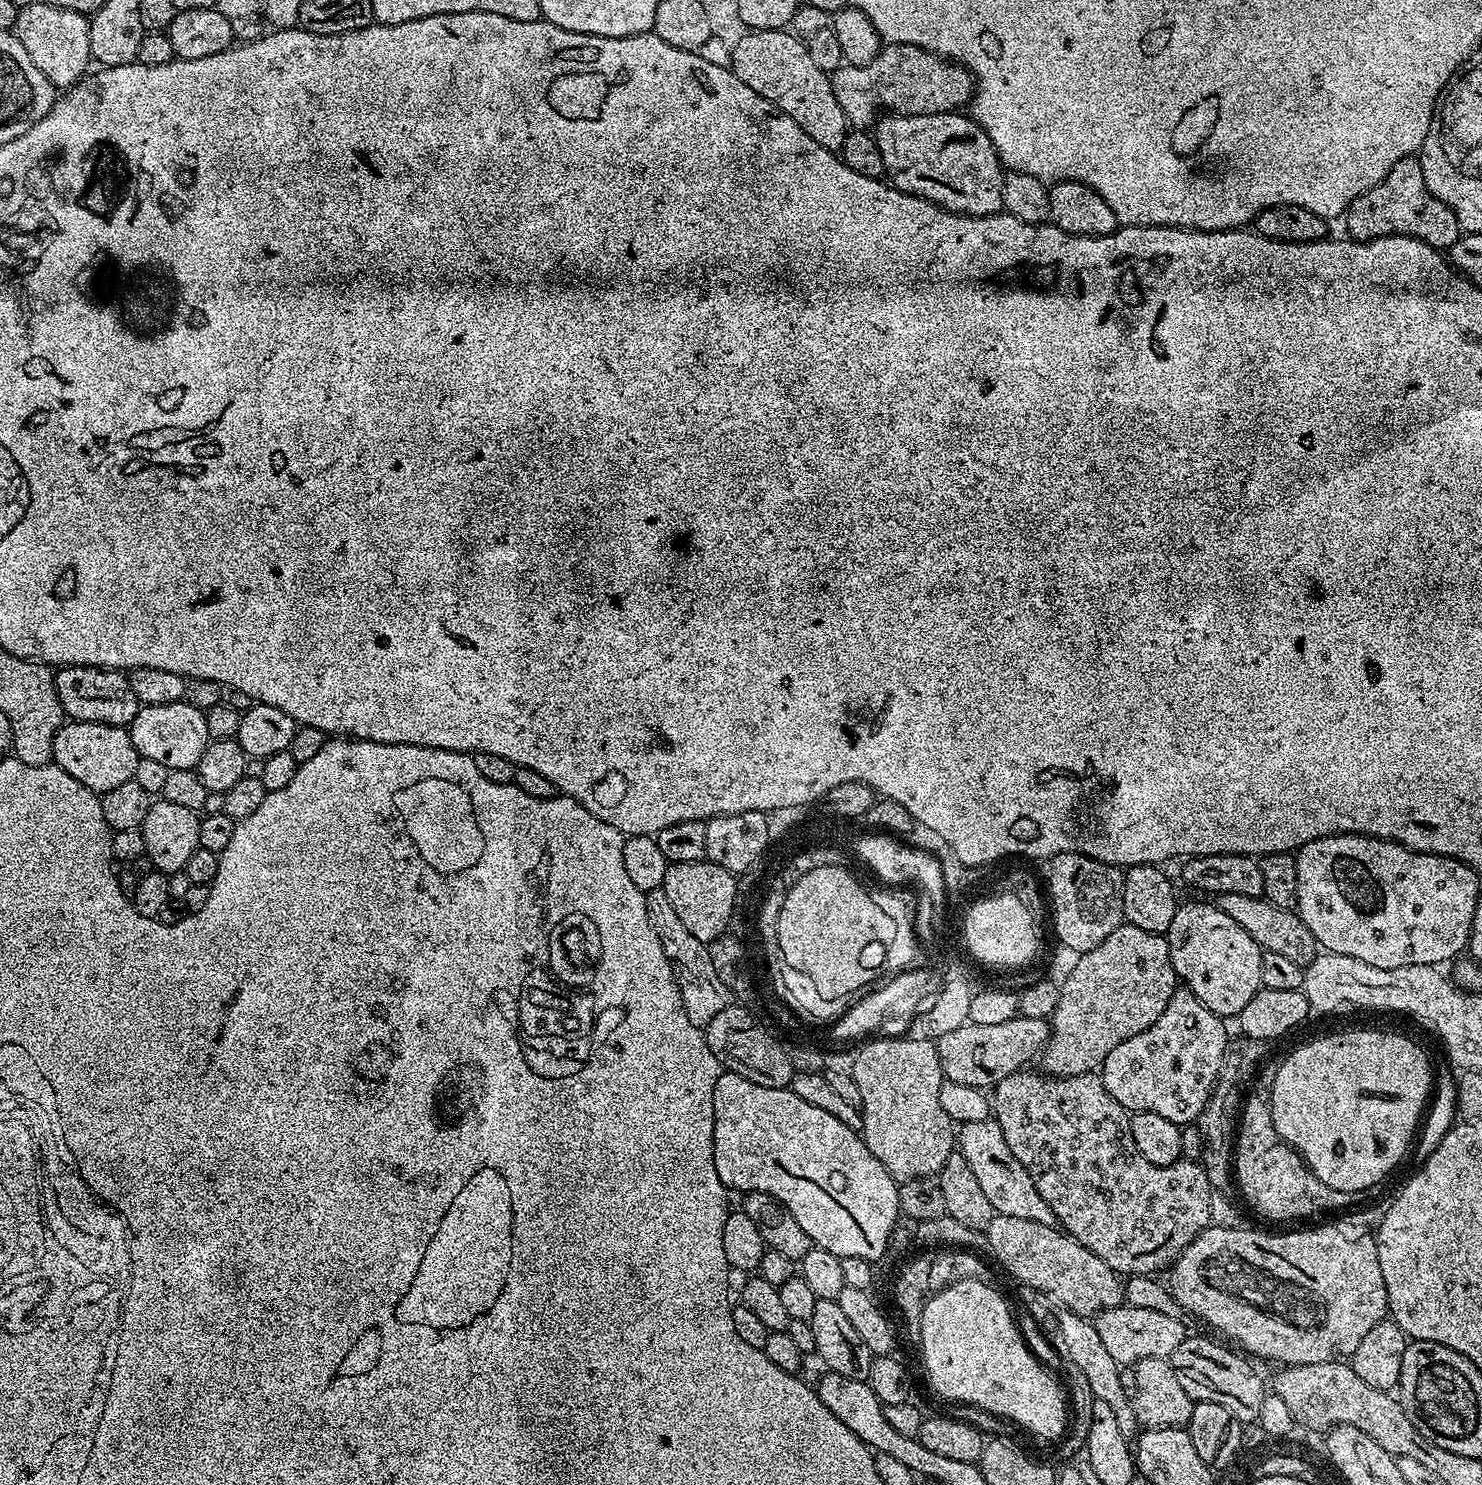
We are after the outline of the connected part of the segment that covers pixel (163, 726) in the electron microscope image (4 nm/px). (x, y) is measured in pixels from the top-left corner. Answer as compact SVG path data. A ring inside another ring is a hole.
M184 700L166 706L141 706L132 719L128 733L141 757L160 762L169 770L195 769L210 739L204 714L205 709L190 706Z

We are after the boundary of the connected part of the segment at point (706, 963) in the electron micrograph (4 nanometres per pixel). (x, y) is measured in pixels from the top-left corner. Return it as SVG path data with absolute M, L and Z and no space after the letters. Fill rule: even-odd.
M663 888L645 892L644 897L646 898L646 914L650 918L652 928L658 934L658 942L672 967L672 978L680 991L686 1018L690 1018L694 1026L703 1030L710 1022L710 1018L718 1014L718 1010L728 1007L730 1003L728 988L722 986L722 978L714 974L714 962L710 962L708 945L698 942L698 938L694 938L694 934L690 934L690 930L682 926L682 921L678 919L678 914L674 914L674 906L670 906Z

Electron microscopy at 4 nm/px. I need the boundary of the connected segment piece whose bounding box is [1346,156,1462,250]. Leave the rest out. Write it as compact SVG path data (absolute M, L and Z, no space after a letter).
M1407 156L1394 166L1390 174L1382 178L1366 194L1354 201L1347 210L1347 235L1354 240L1373 240L1383 236L1409 236L1426 242L1432 248L1447 250L1462 235L1460 223L1448 206L1426 186L1422 178L1422 168L1416 156Z

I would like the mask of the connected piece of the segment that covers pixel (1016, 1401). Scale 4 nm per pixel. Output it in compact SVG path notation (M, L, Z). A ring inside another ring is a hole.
M954 1280L926 1301L921 1314L918 1345L924 1355L928 1380L938 1395L957 1405L972 1405L1001 1421L1009 1420L1040 1440L1059 1441L1070 1419L1065 1385L1061 1381L1059 1384L1053 1369L1042 1364L1037 1353L1028 1348L1017 1328L1017 1317L1008 1309L1003 1294L990 1284L983 1280Z

